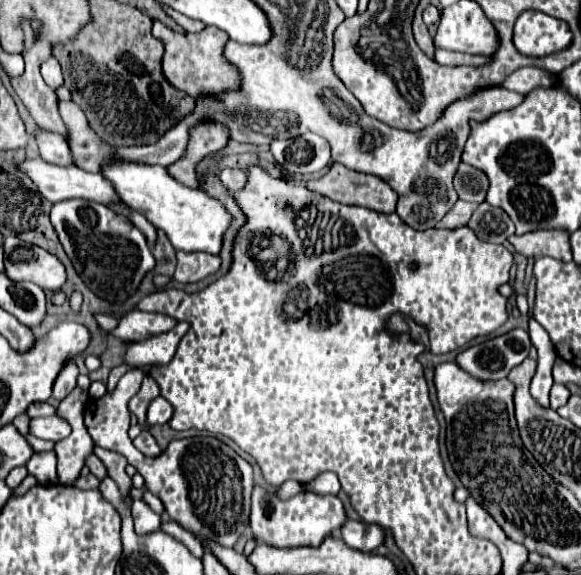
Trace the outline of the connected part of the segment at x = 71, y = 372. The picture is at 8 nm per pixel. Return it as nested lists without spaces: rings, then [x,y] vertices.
[[[67,360],[65,366],[61,368],[59,376],[55,378],[55,384],[53,384],[53,396],[57,400],[65,398],[69,394],[69,390],[73,390],[73,386],[77,384],[77,376],[79,376],[79,370],[77,370],[77,364],[73,360]]]

